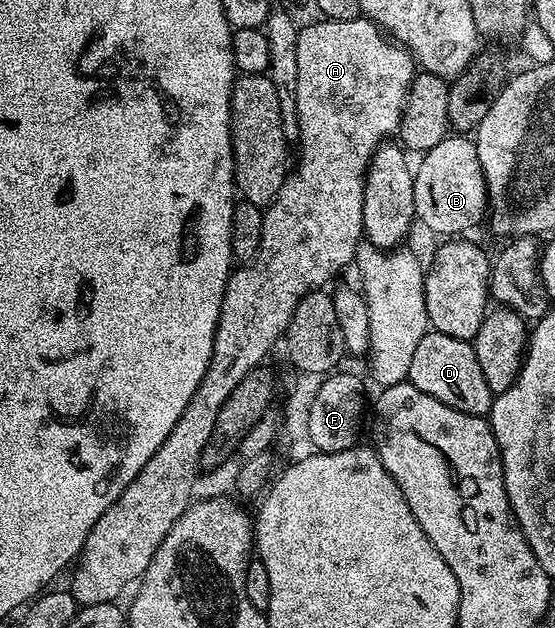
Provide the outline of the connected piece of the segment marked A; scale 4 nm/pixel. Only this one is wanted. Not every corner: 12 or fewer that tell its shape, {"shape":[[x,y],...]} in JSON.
{"shape":[[361,16],[297,36],[300,163],[233,269],[162,448],[70,593],[116,602],[193,501],[230,392],[355,263],[418,66]]}

